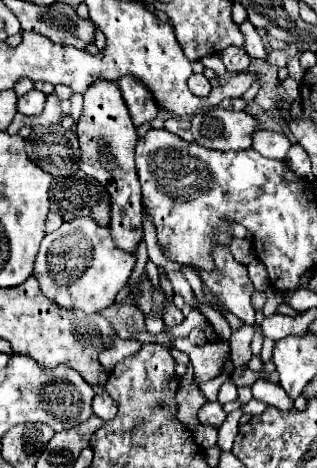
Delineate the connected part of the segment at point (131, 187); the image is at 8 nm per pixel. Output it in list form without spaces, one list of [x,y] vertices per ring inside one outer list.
[[[96,80],[90,84],[90,88],[84,92],[84,108],[82,116],[78,120],[78,140],[80,140],[80,150],[82,150],[82,170],[88,176],[94,176],[98,182],[106,184],[110,198],[112,198],[112,220],[110,220],[110,232],[116,244],[128,252],[136,250],[136,244],[142,240],[142,192],[140,192],[140,182],[136,176],[134,168],[134,146],[138,142],[136,128],[128,116],[128,108],[124,104],[124,98],[120,96],[120,88],[116,82],[108,80]]]

